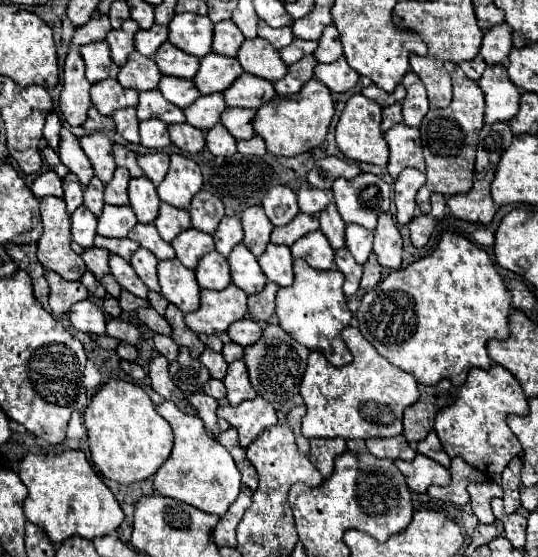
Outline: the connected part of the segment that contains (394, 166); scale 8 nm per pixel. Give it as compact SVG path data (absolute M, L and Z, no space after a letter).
M399 123L391 127L389 131L385 131L385 141L391 151L387 171L393 179L397 179L405 167L415 167L425 173L425 161L421 153L421 141L419 141L417 127Z

